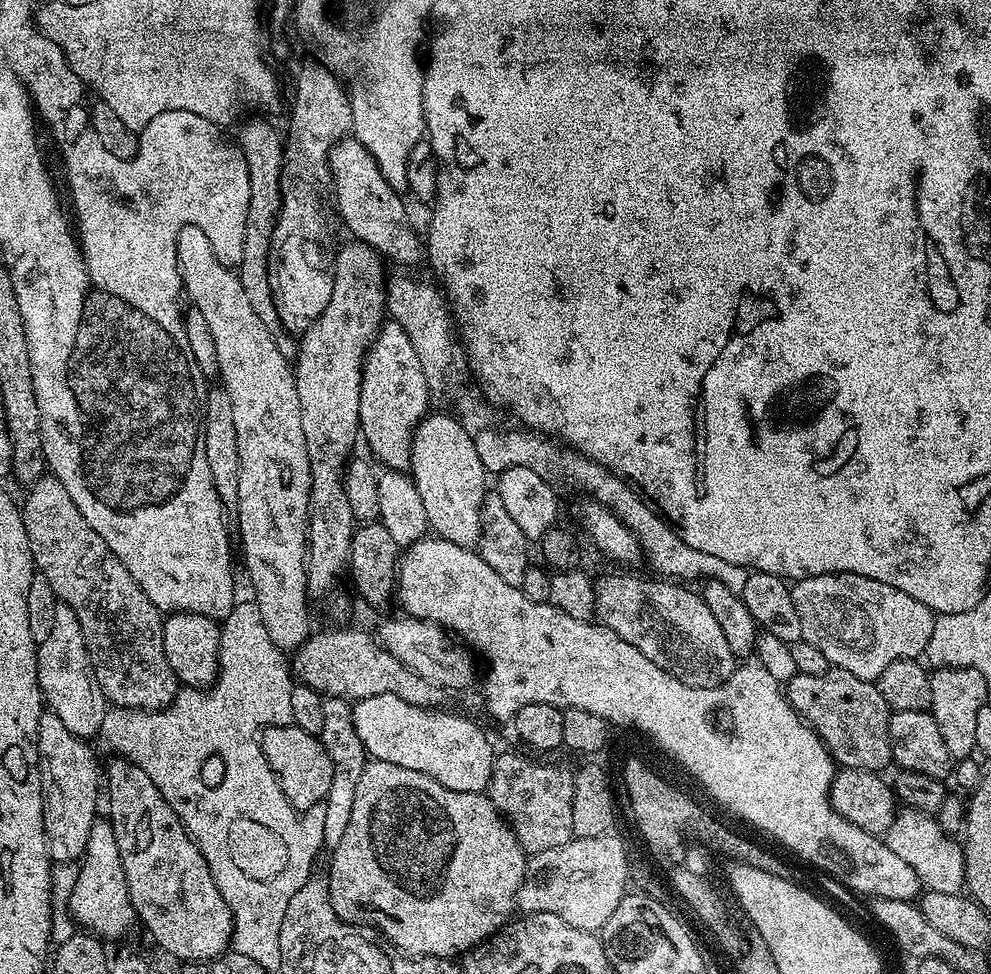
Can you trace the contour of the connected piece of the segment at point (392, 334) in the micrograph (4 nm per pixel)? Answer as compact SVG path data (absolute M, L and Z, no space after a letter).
M395 322L381 324L364 355L362 386L358 398L360 436L388 470L404 470L412 463L412 439L416 427L429 415L430 389L417 351L410 344L406 330Z

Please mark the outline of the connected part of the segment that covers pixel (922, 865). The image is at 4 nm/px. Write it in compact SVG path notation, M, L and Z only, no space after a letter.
M907 806L897 811L886 833L886 842L898 858L903 858L910 870L918 874L921 885L929 892L954 894L965 887L964 849L953 837L943 832L937 817Z

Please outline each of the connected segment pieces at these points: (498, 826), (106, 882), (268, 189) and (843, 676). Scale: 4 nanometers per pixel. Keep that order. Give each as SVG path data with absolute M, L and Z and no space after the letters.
M369 759L362 770L362 778L358 778L358 786L354 790L354 802L350 810L350 823L346 825L346 834L335 841L336 853L332 856L332 865L328 868L326 879L330 903L343 920L352 922L360 915L362 919L372 920L384 931L384 936L392 944L401 948L401 953L413 956L442 956L455 957L455 952L463 953L469 948L475 948L488 937L497 935L505 924L509 923L514 909L517 907L516 895L524 881L524 869L526 867L526 853L518 842L518 838L512 833L512 825L501 816L494 806L491 796L484 792L459 792L442 786L434 778L430 778L425 772L418 770L406 770L406 766L394 766L394 762L382 762Z
M98 818L90 826L88 845L78 865L80 873L77 882L74 883L69 902L69 910L72 911L75 923L81 929L108 942L126 935L131 930L132 923L134 925L137 923L138 917L130 903L130 894L126 886L111 820Z
M252 120L241 126L238 145L241 154L245 156L250 182L250 202L246 209L245 236L238 275L250 306L254 306L254 314L262 318L267 328L275 329L280 324L280 315L276 312L276 303L272 301L268 281L268 251L272 231L280 213L280 175L284 169L284 144L281 133L279 136L266 121Z
M832 666L817 676L798 674L787 681L786 695L793 710L820 735L840 768L883 773L884 767L893 763L888 721L890 709L873 681L864 681Z

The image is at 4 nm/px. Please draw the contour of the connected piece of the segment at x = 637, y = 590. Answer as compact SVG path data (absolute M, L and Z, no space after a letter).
M604 576L601 580L595 581L596 585L596 615L595 619L604 627L614 630L614 634L618 634L618 638L622 638L626 642L630 642L630 646L638 646L638 650L642 650L642 654L646 654L646 658L650 658L650 662L654 662L662 670L666 670L674 678L678 678L682 682L686 682L686 686L694 686L695 688L713 688L722 682L726 682L730 678L730 674L736 671L738 667L738 657L731 652L726 637L722 634L722 629L714 618L713 611L706 606L701 593L699 591L691 592L691 587L685 586L680 582L673 582L668 578L655 578L656 580L647 580L644 576Z

